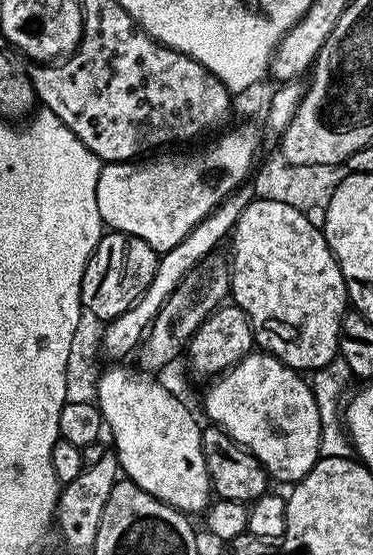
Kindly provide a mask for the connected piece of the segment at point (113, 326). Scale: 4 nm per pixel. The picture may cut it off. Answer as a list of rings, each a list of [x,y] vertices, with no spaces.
[[[245,182],[232,191],[215,207],[210,214],[189,233],[175,248],[164,251],[157,261],[156,274],[152,278],[148,288],[141,293],[133,305],[127,307],[119,316],[108,319],[101,335],[100,349],[109,360],[125,360],[133,349],[142,345],[143,339],[150,326],[153,325],[153,318],[159,312],[159,308],[165,303],[167,296],[175,290],[183,276],[204,257],[208,257],[212,250],[223,238],[232,231],[234,224],[243,212],[243,208],[254,199],[252,183]]]

